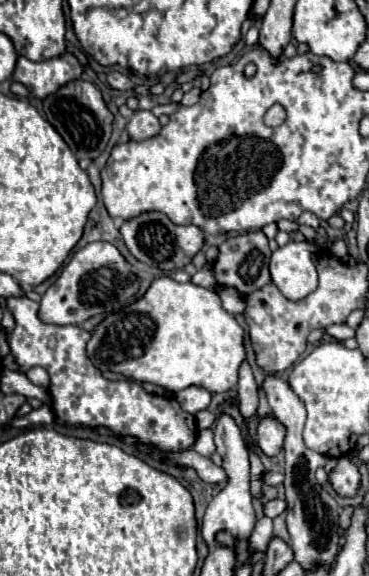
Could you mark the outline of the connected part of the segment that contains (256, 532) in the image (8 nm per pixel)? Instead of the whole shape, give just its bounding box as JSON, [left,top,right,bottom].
[249,517,273,551]

